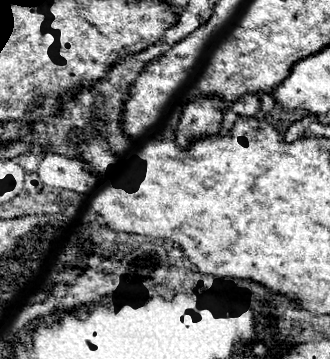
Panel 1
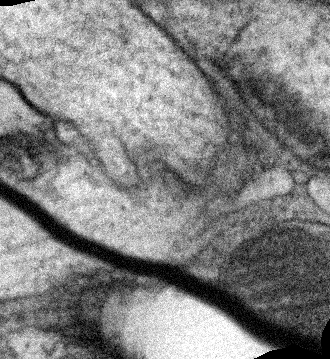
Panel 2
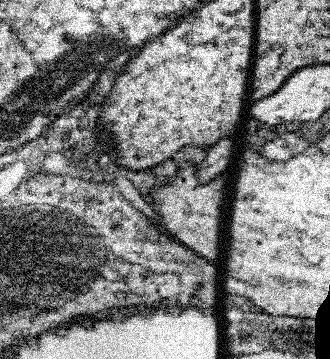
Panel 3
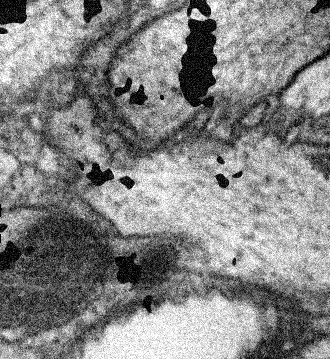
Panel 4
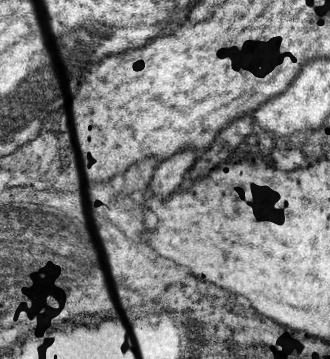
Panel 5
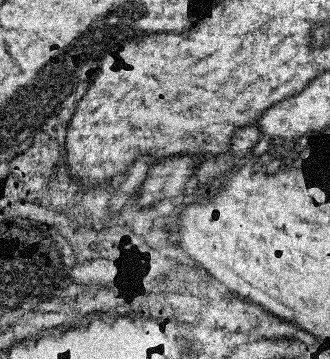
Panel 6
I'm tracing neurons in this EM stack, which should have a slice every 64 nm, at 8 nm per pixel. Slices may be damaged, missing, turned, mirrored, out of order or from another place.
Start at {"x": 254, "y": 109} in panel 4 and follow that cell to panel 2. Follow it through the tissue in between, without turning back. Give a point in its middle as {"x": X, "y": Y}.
{"x": 64, "y": 132}

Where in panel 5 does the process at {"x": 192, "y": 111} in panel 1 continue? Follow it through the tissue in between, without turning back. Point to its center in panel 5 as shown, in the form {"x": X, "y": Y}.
{"x": 172, "y": 172}

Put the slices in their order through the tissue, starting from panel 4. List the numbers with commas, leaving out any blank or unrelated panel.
4, 1, 2, 3, 5, 6

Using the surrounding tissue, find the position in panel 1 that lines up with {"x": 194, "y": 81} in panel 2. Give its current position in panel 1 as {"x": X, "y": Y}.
{"x": 148, "y": 81}

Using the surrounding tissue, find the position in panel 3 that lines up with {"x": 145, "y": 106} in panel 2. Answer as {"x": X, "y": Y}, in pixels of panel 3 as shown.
{"x": 199, "y": 94}

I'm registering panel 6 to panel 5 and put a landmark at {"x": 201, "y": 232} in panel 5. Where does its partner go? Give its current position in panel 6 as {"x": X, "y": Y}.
{"x": 217, "y": 227}

